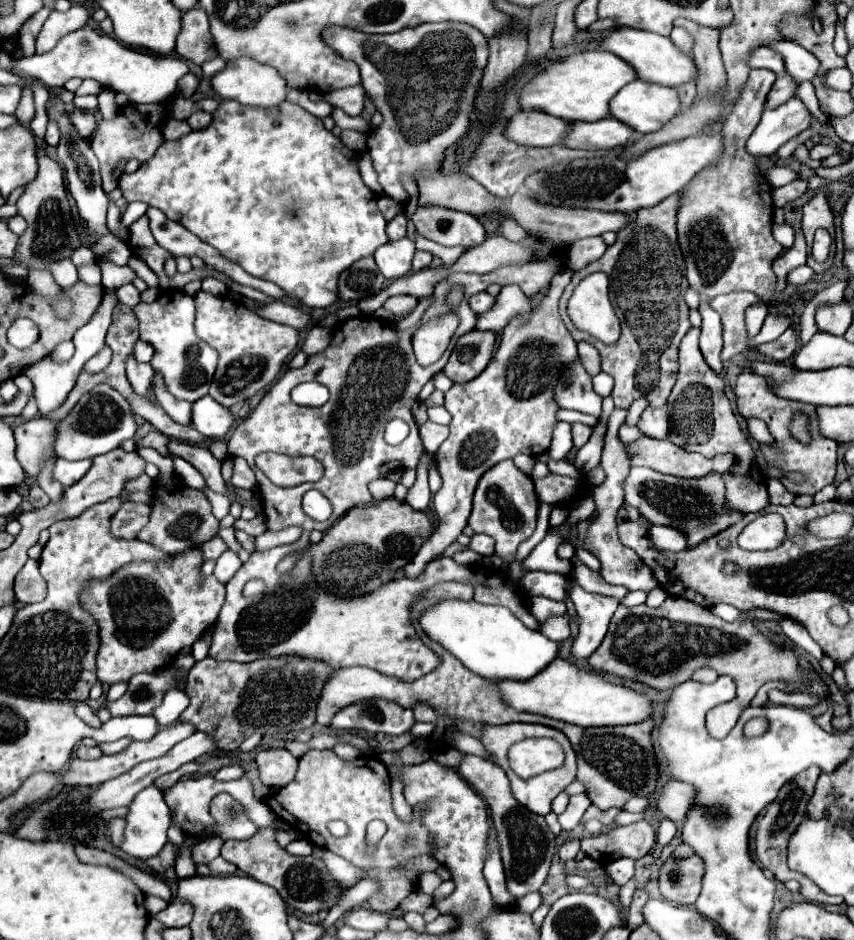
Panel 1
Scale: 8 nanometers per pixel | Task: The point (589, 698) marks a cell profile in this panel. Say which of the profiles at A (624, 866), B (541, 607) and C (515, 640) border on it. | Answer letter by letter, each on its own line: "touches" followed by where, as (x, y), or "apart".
A: apart
B: apart
C: touches (529, 679)

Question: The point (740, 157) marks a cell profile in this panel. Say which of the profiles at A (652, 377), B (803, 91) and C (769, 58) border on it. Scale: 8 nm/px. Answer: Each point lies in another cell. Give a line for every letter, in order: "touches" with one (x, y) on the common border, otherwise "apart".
A: touches (678, 242)
B: apart
C: touches (768, 69)

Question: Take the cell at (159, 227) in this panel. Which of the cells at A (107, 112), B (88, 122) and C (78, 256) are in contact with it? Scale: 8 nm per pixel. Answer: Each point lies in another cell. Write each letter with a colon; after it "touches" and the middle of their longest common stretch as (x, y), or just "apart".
A: apart
B: apart
C: apart

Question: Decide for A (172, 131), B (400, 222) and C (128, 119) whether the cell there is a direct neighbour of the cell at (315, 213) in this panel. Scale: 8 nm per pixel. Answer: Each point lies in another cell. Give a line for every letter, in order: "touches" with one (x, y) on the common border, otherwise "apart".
A: touches (178, 138)
B: touches (386, 232)
C: touches (154, 153)

